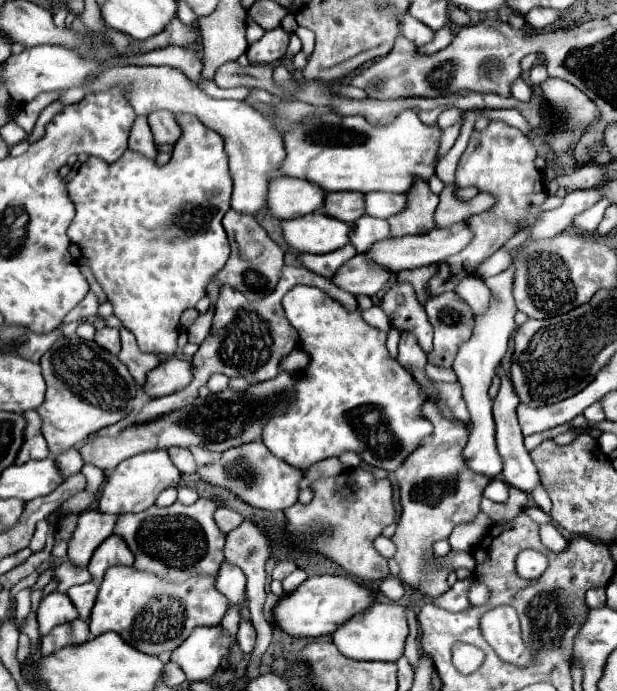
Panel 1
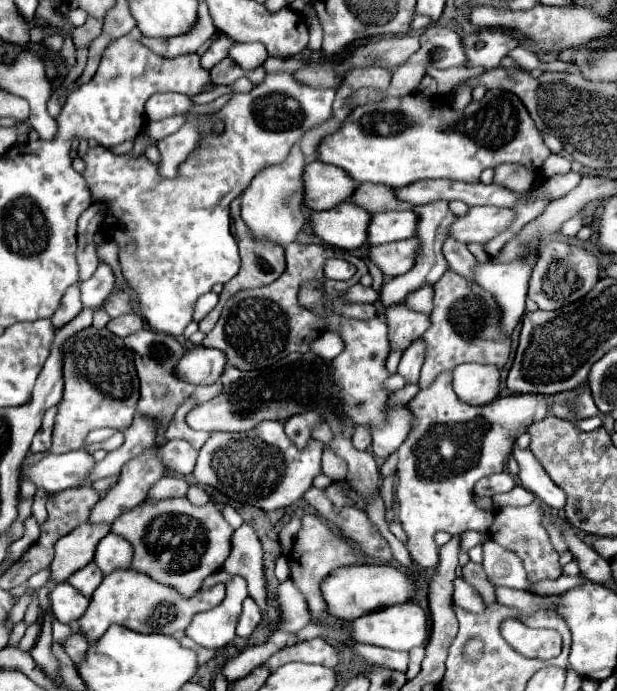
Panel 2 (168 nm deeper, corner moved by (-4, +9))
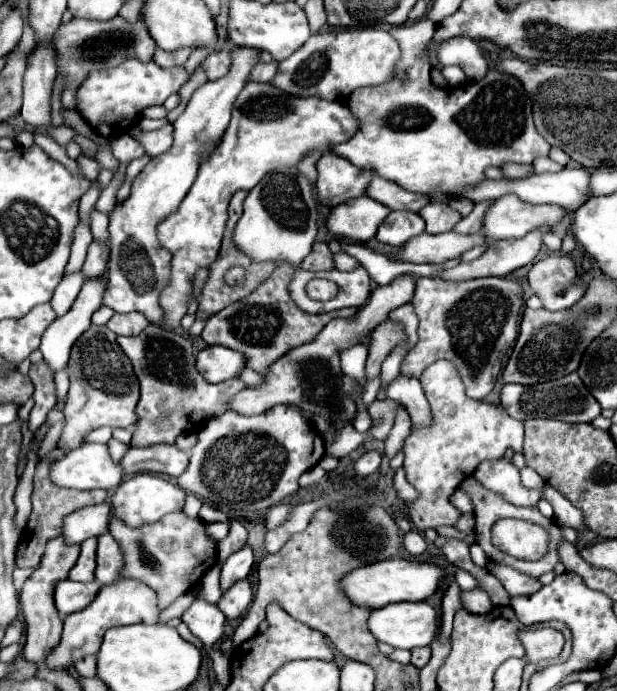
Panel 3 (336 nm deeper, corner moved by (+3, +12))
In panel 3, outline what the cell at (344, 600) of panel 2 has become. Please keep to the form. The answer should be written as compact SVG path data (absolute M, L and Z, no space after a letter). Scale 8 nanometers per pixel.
M391 558L373 562L367 566L355 568L351 574L343 576L341 588L343 594L355 602L355 606L367 606L367 608L383 608L391 602L403 602L403 600L425 600L429 598L443 578L443 570L435 564L421 564L421 562L409 562L405 558Z

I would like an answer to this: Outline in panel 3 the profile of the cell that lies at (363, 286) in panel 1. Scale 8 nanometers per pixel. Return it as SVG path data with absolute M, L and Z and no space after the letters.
M445 232L445 234L423 234L407 240L397 252L389 256L393 262L413 262L413 264L423 264L423 262L447 262L451 258L461 256L475 244L489 242L481 232L471 234L471 236L461 236L455 232Z

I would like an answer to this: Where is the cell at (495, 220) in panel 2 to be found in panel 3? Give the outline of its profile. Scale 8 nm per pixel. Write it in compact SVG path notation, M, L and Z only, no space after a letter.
M503 196L487 208L487 216L483 216L481 232L489 236L489 240L503 238L523 238L527 232L543 226L553 226L559 218L565 216L565 210L553 204L527 204L517 196Z

